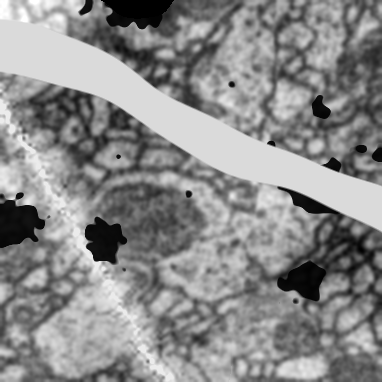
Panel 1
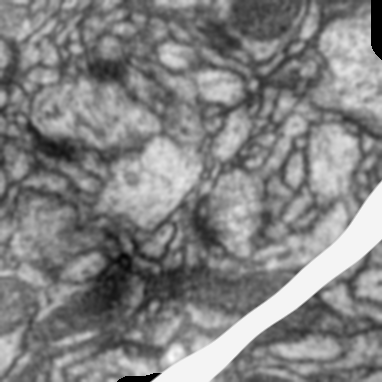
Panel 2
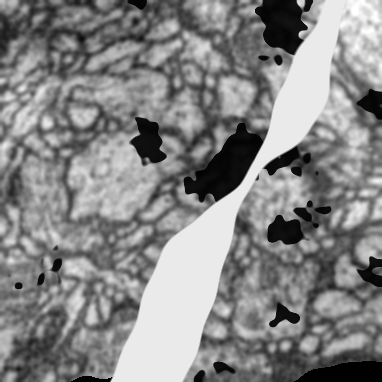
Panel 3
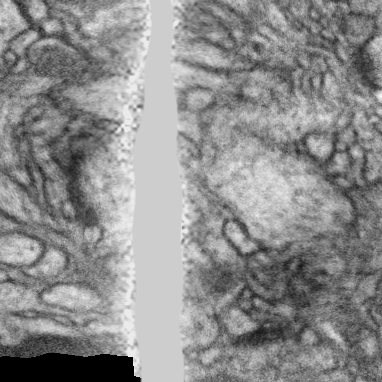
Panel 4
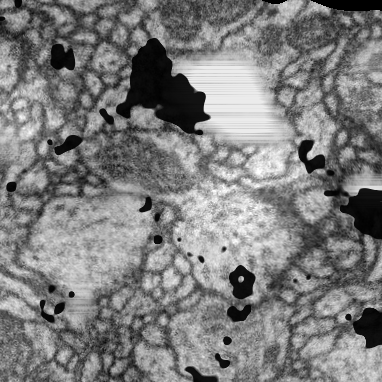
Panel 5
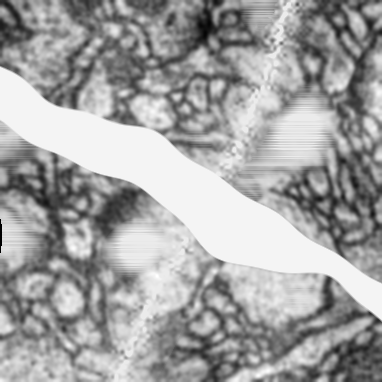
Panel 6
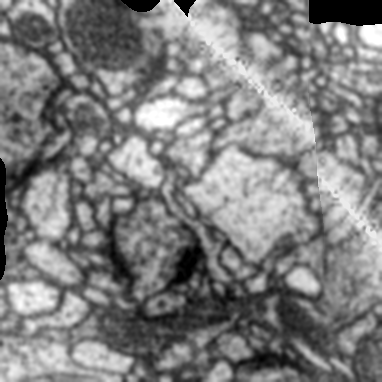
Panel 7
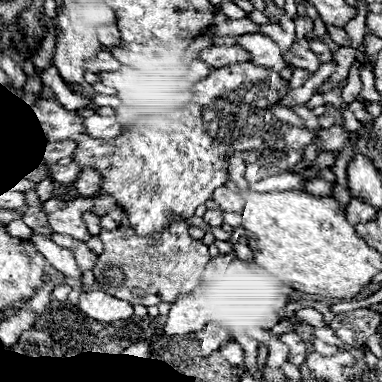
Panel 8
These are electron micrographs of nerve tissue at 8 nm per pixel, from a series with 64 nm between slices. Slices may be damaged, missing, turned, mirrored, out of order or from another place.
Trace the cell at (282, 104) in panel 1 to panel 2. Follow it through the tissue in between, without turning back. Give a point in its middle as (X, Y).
(234, 134)

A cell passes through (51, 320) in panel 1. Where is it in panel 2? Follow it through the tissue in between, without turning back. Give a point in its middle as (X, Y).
(153, 183)

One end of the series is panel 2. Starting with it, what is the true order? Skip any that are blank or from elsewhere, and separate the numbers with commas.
2, 7, 4, 3, 6, 5, 8, 1

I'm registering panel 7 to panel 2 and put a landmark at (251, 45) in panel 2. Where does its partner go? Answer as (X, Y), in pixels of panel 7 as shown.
(124, 74)

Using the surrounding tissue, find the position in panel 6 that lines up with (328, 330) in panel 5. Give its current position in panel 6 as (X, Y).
(72, 339)

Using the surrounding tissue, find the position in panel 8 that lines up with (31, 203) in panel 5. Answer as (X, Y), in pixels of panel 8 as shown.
(362, 212)

